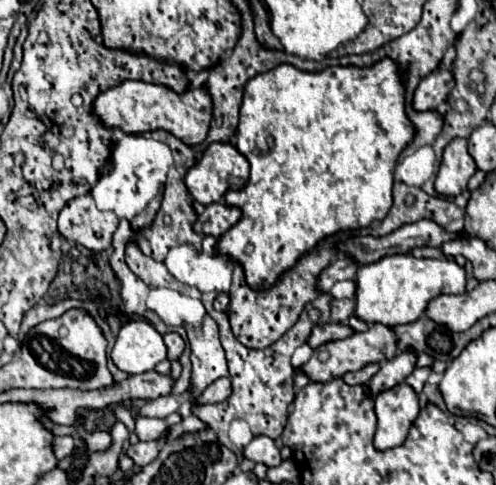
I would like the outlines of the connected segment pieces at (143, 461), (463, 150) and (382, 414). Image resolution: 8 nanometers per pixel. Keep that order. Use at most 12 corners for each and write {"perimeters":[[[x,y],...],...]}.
{"perimeters":[[[157,441],[129,445],[135,465],[145,467],[159,455]],[[453,139],[441,159],[435,189],[455,197],[477,171],[467,139]],[[399,383],[377,395],[375,447],[399,447],[419,397]]]}

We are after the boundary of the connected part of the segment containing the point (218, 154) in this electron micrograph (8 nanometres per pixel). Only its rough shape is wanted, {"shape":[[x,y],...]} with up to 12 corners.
{"shape":[[211,143],[187,177],[195,201],[223,199],[229,177],[249,179],[231,143]]}

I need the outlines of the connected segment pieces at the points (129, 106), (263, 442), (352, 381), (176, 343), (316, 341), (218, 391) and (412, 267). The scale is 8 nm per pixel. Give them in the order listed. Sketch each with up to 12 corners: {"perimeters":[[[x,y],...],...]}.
{"perimeters":[[[125,81],[97,97],[113,129],[165,129],[205,141],[213,103],[205,87],[181,95]],[[257,435],[243,449],[255,463],[275,467],[281,463],[277,445],[267,435]],[[377,363],[365,365],[361,371],[345,373],[349,385],[365,385],[379,371]],[[165,333],[169,361],[179,359],[185,347],[179,333]],[[343,323],[317,325],[309,337],[315,349],[355,331]],[[229,377],[213,381],[201,393],[201,405],[225,401],[231,395]],[[387,255],[357,271],[355,315],[413,323],[465,293],[455,259]]]}

